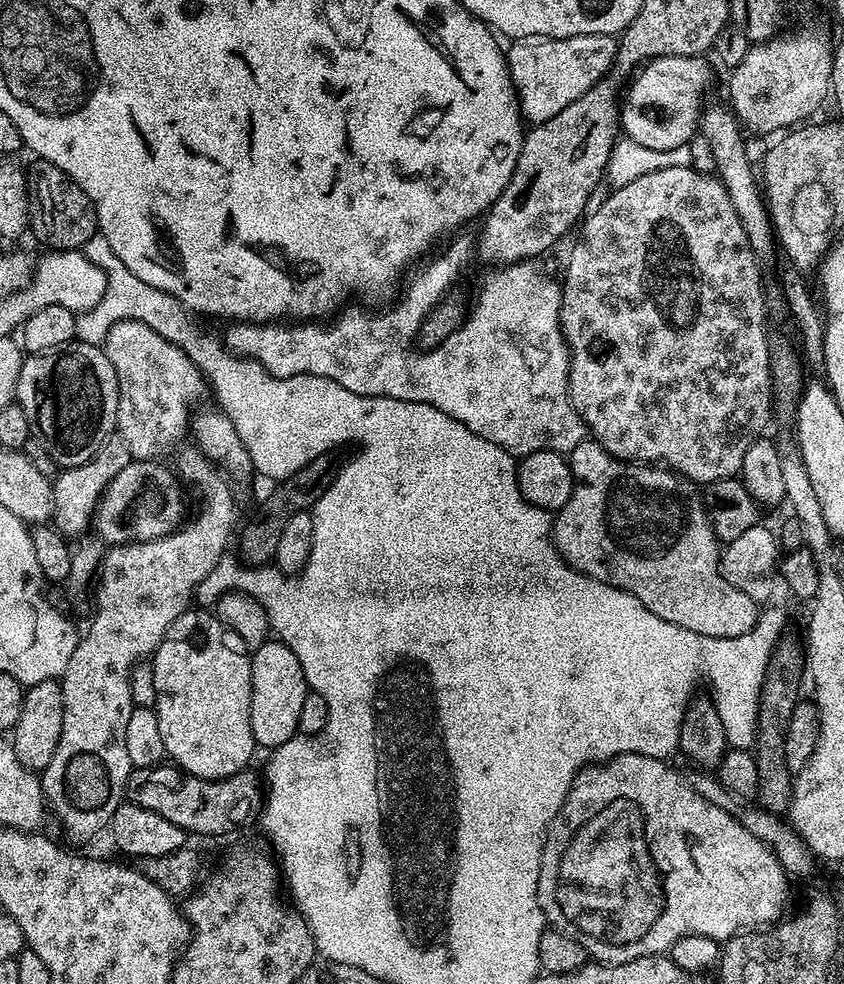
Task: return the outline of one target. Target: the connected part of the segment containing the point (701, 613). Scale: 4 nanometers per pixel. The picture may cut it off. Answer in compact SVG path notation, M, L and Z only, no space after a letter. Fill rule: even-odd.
M592 438L571 452L570 463L574 481L570 502L552 520L552 542L568 567L636 596L650 614L703 636L734 638L756 625L757 601L730 586L720 573L722 545L708 519L701 489L693 481L652 462L619 460Z

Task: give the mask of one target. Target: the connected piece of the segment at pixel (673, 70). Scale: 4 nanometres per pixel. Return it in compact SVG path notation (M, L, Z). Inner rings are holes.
M703 55L660 56L643 65L627 85L620 105L623 135L650 150L674 150L688 144L697 135L704 91L712 80L712 68L704 59Z

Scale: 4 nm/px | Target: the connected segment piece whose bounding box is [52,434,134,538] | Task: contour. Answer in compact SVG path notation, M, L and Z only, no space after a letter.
M113 434L96 451L94 458L90 458L82 466L63 469L55 477L52 486L52 520L56 531L68 538L80 535L83 537L85 535L83 532L87 528L89 531L93 523L96 504L100 501L100 496L106 490L106 486L119 472L126 470L126 466L131 464L133 459L124 439L119 434Z

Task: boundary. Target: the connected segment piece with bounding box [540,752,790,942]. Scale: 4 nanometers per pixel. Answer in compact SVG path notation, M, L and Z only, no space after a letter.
M631 752L615 756L613 760L606 760L598 764L590 764L587 768L580 769L574 778L570 790L566 794L566 802L560 808L560 813L552 819L548 831L542 841L540 852L541 869L548 870L555 859L562 855L562 850L570 846L574 834L580 827L585 826L588 819L599 811L601 805L614 802L618 798L643 797L648 815L648 836L652 839L652 848L655 848L656 856L672 856L672 862L684 862L684 866L690 866L690 862L696 862L696 878L704 876L706 892L694 892L694 898L698 894L700 908L694 918L705 925L703 935L712 937L717 942L729 940L741 930L749 926L768 926L779 921L785 915L784 907L788 904L788 881L790 876L780 864L776 853L744 826L726 810L711 805L706 799L700 797L692 789L691 783L680 781L680 776L663 759L654 756L639 756Z

